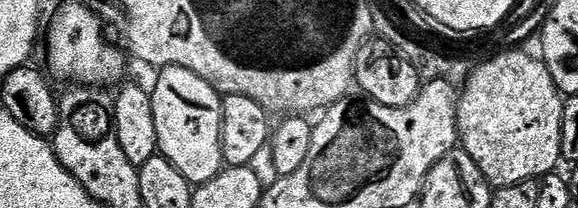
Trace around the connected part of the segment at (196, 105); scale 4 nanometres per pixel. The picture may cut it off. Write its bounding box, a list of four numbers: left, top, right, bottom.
[150,67,225,185]

